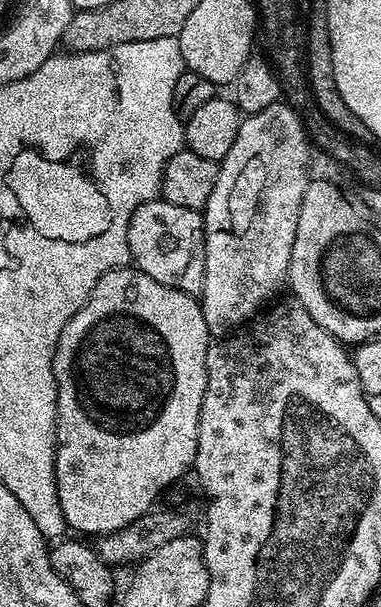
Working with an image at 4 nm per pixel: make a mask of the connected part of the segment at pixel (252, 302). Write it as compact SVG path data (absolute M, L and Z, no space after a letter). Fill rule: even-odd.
M284 101L241 120L238 137L226 157L219 162L214 193L210 193L210 201L206 201L202 212L206 281L198 302L206 317L209 336L223 337L245 326L269 302L267 299L280 286L285 286L290 253L294 249L294 233L298 233L298 213L310 182L310 149L312 147L301 116Z

